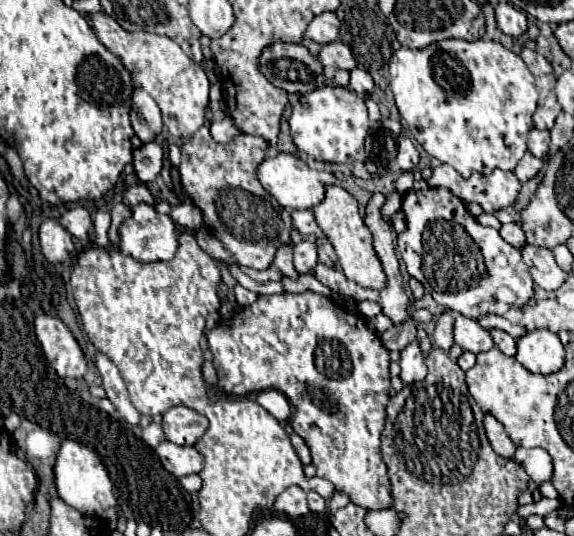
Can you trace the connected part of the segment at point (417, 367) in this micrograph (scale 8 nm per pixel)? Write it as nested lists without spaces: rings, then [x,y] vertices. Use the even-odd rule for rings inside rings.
[[[413,341],[411,345],[407,345],[401,351],[401,379],[403,383],[413,383],[413,381],[423,381],[425,379],[425,357],[421,353],[421,347],[417,341]]]

